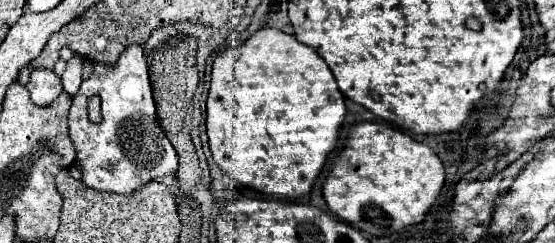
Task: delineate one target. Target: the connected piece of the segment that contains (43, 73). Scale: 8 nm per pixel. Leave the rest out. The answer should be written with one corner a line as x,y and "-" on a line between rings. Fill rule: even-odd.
39,68
31,74
27,90
31,96
31,102
37,106
45,106
45,84
61,84
61,78
45,68

